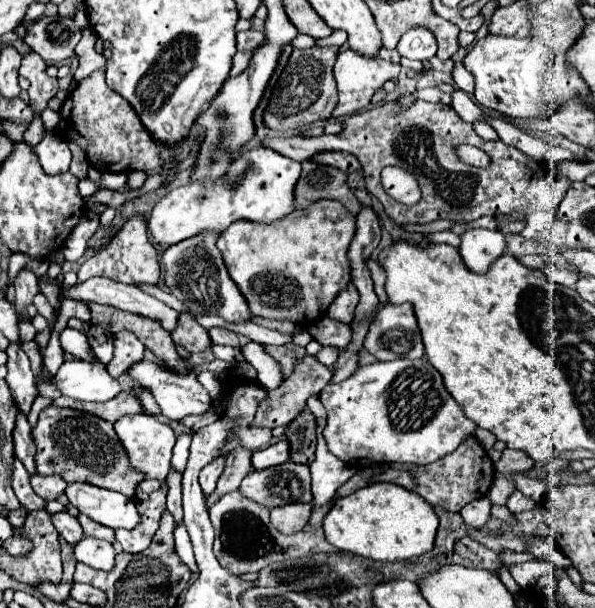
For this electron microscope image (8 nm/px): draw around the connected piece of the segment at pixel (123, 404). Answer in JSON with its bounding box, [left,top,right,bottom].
[54,392,142,424]

